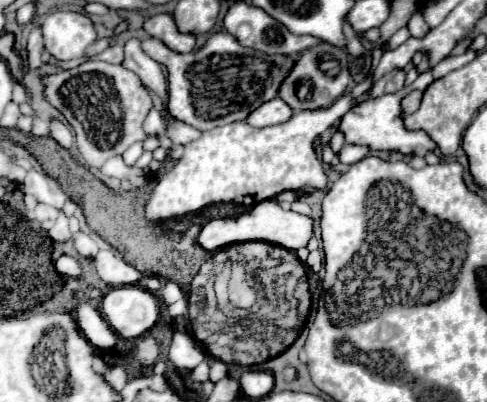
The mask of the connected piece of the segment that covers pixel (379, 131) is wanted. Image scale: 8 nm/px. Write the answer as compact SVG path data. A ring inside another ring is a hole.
M428 71L428 73L418 75L418 79L412 85L406 85L406 87L402 87L400 91L396 91L392 95L382 95L382 97L376 97L376 99L368 99L368 101L352 107L340 119L340 131L344 133L346 143L368 145L372 151L386 149L386 151L400 151L404 155L422 155L422 157L428 151L436 149L436 143L430 139L430 135L426 131L422 131L422 129L410 129L410 131L406 131L404 121L402 121L402 99L406 95L410 95L412 91L416 91L416 89L424 91L432 81L434 81L434 77Z

